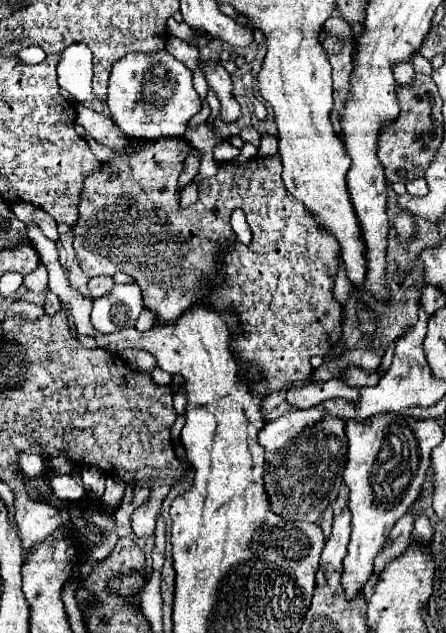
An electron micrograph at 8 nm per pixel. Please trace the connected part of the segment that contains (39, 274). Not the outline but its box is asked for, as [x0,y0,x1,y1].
[24,266,48,292]

